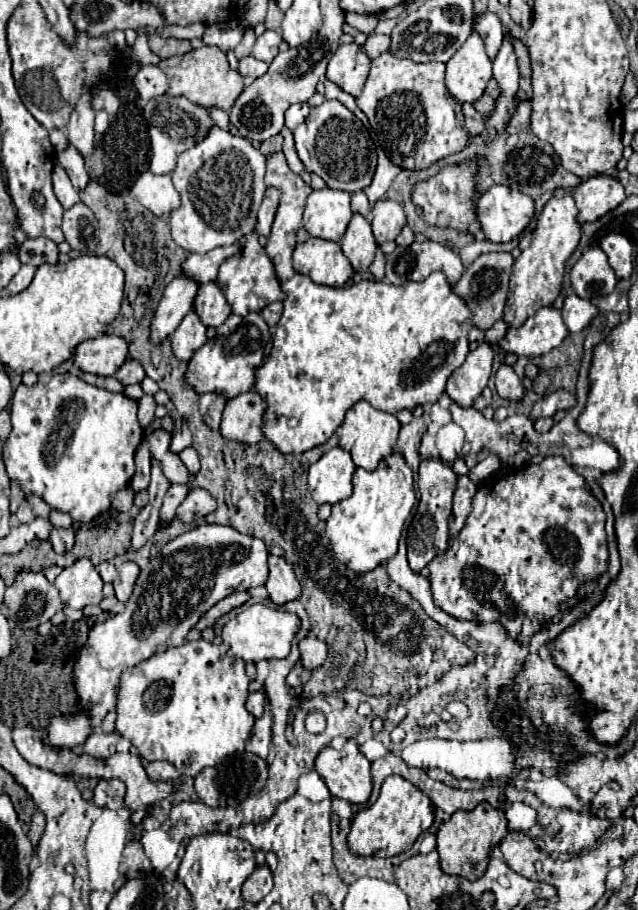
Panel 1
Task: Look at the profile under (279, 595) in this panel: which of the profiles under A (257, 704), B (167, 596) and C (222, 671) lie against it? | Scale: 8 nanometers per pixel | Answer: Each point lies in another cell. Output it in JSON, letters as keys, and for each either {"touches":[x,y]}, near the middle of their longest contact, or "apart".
{"A":"apart","B":{"touches":[268,570]},"C":"apart"}

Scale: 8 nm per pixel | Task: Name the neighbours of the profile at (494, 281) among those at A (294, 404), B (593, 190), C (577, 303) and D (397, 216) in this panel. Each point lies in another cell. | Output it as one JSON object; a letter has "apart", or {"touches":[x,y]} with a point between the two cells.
{"A":{"touches":[464,303]},"B":"apart","C":"apart","D":"apart"}

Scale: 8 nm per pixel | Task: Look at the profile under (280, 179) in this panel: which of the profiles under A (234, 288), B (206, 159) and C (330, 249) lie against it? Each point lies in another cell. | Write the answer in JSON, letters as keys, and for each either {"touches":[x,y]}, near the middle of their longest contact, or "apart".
{"A":{"touches":[272,263]},"B":{"touches":[265,172]},"C":{"touches":[292,260]}}

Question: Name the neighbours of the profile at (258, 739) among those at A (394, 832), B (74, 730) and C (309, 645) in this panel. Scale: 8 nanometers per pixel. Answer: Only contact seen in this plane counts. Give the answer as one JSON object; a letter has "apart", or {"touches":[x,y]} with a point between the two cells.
{"A":"apart","B":"apart","C":"apart"}

